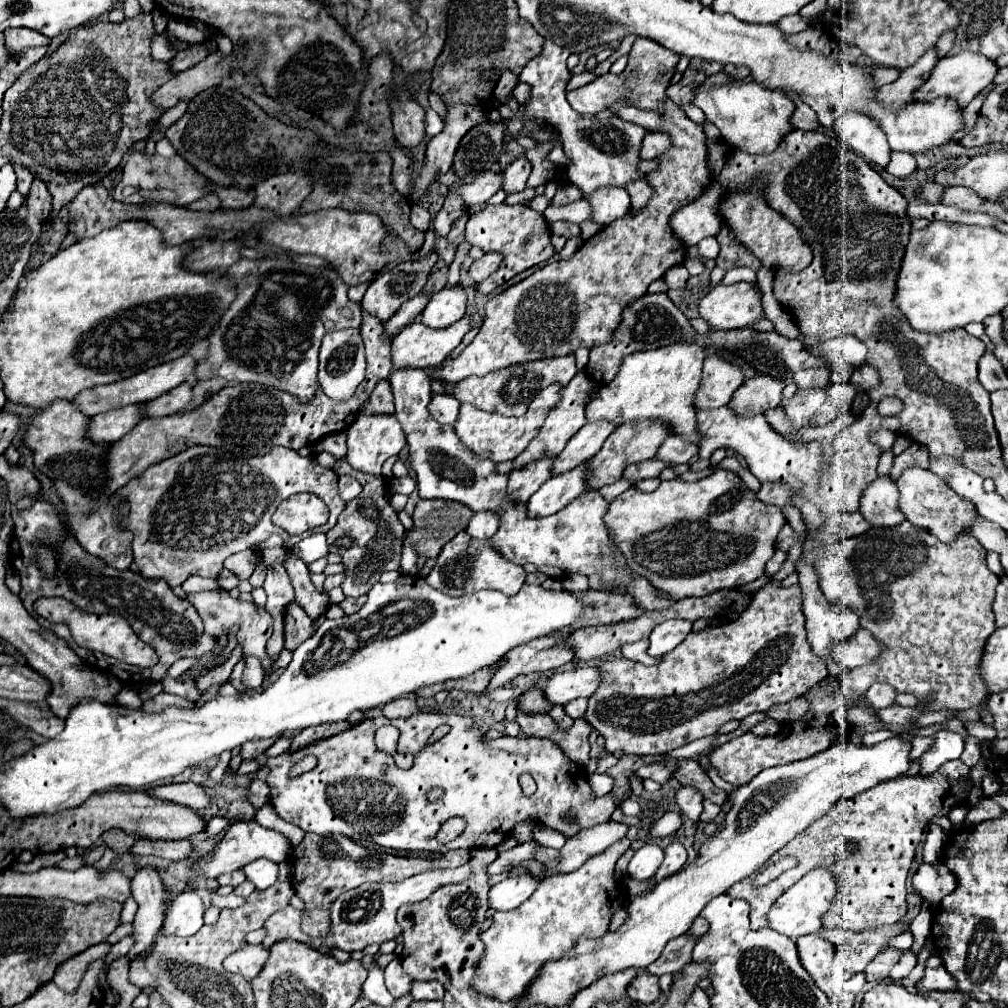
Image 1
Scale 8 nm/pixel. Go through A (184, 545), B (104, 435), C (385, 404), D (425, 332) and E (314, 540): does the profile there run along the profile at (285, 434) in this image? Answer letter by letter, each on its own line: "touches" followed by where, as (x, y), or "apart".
A: touches (210, 447)
B: touches (130, 430)
C: touches (371, 393)
D: touches (390, 353)
E: apart

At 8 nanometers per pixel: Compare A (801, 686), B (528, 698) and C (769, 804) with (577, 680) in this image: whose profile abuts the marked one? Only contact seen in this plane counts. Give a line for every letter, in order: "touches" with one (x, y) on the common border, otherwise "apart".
A: touches (600, 684)
B: touches (545, 696)
C: apart

